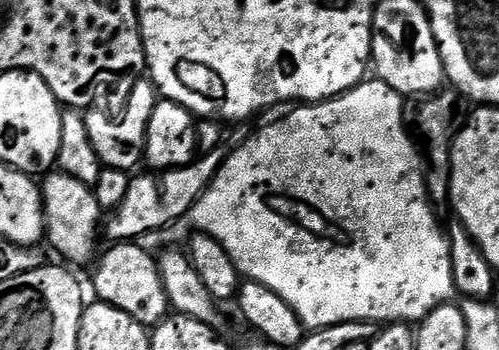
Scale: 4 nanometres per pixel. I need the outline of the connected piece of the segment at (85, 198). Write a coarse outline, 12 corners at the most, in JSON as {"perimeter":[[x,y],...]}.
{"perimeter":[[63,173],[43,180],[44,233],[69,264],[97,258],[95,190]]}

